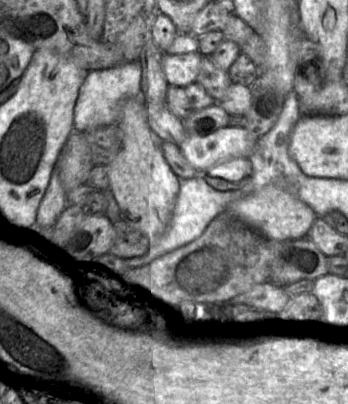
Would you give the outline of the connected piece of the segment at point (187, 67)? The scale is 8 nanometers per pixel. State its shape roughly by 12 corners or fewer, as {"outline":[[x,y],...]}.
{"outline":[[200,52],[164,54],[162,66],[170,86],[195,83]]}

